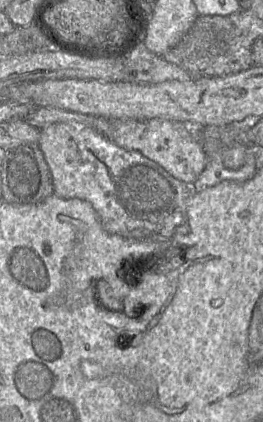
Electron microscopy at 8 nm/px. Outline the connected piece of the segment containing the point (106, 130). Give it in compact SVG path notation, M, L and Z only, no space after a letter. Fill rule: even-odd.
M99 117L96 130L117 146L135 150L163 167L174 178L193 184L206 167L207 158L199 141L191 134L191 123L164 118L147 120L115 119Z

